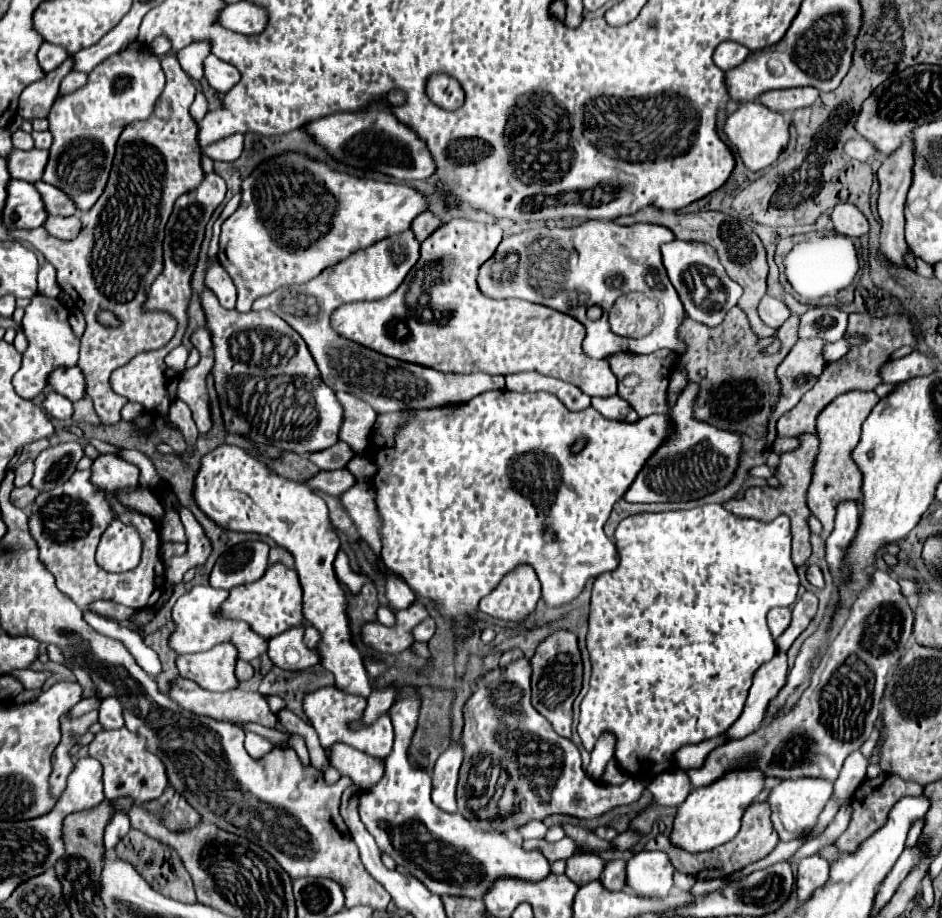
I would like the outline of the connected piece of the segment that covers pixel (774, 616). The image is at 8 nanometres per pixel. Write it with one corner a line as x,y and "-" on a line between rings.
774,608
768,612
768,628
774,638
778,638
790,624
790,608

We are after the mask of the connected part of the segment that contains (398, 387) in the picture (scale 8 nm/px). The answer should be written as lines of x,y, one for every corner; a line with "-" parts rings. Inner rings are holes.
406,230
402,234
384,238
366,250
354,252
350,258
342,260
340,264
332,268
326,268
320,276
312,278
306,284
282,286
274,290
272,294
258,298
252,304
252,310
272,310
304,338
310,354
314,356
314,362
320,370
324,384
336,392
336,398
342,404
344,420
338,432
338,440
350,444
350,448
354,448
356,454
366,450
368,434
372,426
374,426
372,430
374,440
378,444
390,446
394,428
404,418
404,412
400,410
462,404
482,392
504,388
504,376
490,376
484,372
454,374
454,372
442,372
442,370
422,366
422,364
400,362
396,358
384,356
370,348
362,348
350,340
344,340
330,328
330,314
338,306
348,304
348,302
360,302
360,300
378,300
392,294
402,284
408,270
414,266
418,254
420,254
420,242
414,238
410,230
-
368,404
382,416
378,416

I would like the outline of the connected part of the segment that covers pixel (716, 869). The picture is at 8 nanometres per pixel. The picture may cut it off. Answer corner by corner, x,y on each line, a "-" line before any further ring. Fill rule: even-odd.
754,802
754,804
750,804
750,808
746,808
746,812
742,816
742,828
740,828
738,836
734,836
734,840
722,844
722,848
714,848
710,852
698,852
698,854
682,852
682,848
674,848
674,844
670,844
670,838
664,834
652,838
648,842
648,848
664,850
670,856
676,872
694,876
696,880
704,880
704,878
726,878
734,872
740,872
748,864
768,856
776,844
778,844
778,834
774,832
774,826
770,822
770,806
764,802
762,804

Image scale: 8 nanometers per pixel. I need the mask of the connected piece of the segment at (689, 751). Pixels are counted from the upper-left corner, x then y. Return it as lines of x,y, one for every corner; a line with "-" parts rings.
716,736
716,738
710,738
706,742
700,742
700,744
686,744
682,748
678,748
678,752
674,754
676,758
676,766
680,770
686,770
686,768
696,768
704,762
704,758
708,756
708,752
720,744
724,744
724,736

